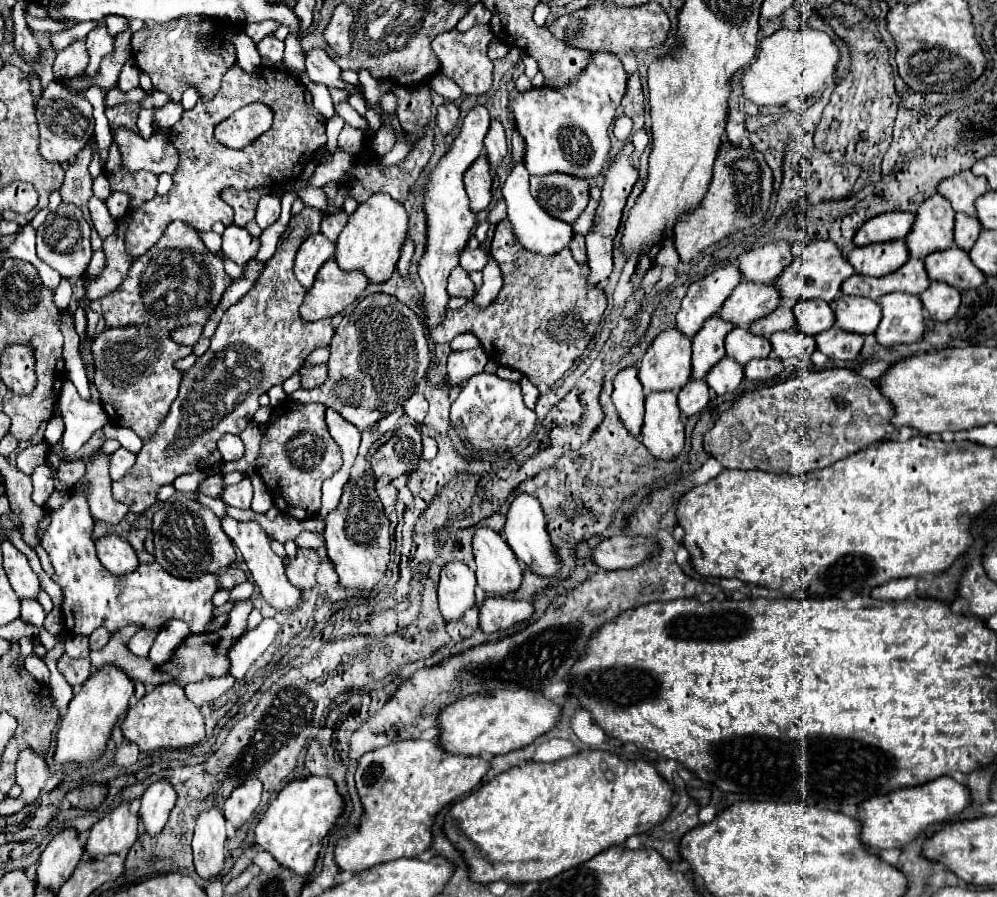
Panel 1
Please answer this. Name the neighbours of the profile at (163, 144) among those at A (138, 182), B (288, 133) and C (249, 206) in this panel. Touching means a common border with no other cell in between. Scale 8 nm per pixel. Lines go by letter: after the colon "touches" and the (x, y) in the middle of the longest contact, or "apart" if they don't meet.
A: touches (127, 171)
B: touches (177, 152)
C: apart

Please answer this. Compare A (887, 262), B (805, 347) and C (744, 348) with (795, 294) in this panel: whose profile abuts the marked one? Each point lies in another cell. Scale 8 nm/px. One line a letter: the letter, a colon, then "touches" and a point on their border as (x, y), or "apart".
A: touches (850, 263)
B: apart
C: apart

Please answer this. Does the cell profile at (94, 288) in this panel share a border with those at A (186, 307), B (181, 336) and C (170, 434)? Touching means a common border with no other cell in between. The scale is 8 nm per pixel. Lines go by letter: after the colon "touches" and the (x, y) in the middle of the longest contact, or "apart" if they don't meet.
A: touches (120, 282)
B: apart
C: apart

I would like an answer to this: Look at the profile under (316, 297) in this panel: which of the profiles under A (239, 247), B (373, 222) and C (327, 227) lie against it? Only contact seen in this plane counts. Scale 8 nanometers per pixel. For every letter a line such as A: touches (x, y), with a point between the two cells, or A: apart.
A: apart
B: touches (350, 271)
C: apart

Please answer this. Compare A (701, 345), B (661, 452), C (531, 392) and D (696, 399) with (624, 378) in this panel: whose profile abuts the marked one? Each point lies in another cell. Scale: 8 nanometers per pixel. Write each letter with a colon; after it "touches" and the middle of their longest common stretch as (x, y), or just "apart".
A: apart
B: touches (642, 416)
C: apart
D: apart

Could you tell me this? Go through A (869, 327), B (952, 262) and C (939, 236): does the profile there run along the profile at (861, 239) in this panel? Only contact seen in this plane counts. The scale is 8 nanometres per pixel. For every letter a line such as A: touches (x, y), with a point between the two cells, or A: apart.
A: apart
B: apart
C: touches (910, 228)

